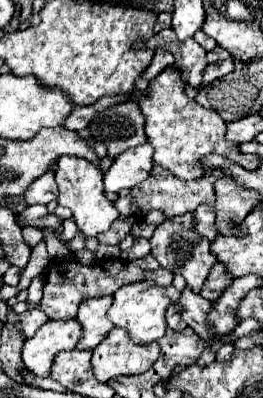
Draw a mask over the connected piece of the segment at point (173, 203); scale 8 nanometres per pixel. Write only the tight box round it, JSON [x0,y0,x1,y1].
[97,154,229,244]

